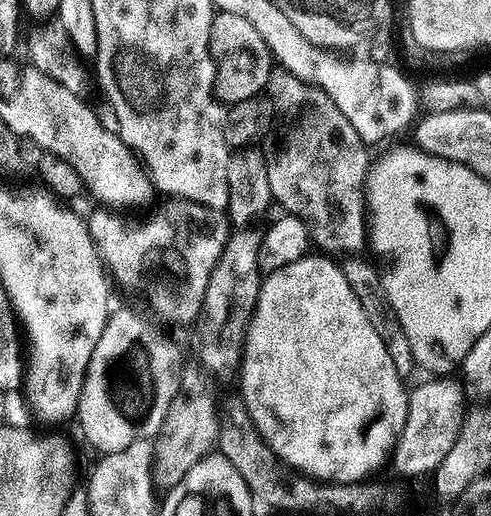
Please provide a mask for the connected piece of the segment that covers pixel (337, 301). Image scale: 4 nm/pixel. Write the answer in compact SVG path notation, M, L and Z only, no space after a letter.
M307 255L296 259L296 263L288 263L288 267L280 267L280 271L265 274L263 283L258 289L258 298L250 326L246 332L246 342L242 345L242 363L238 380L242 383L242 401L246 404L246 413L250 416L253 432L258 433L272 447L272 451L283 466L295 469L295 474L303 478L311 478L318 483L356 484L373 478L373 473L387 464L394 450L395 441L401 435L406 421L408 385L398 374L392 358L388 356L380 335L368 323L368 315L364 315L364 307L360 307L360 299L348 287L348 279L344 279L341 264L336 260L329 261L329 256Z

